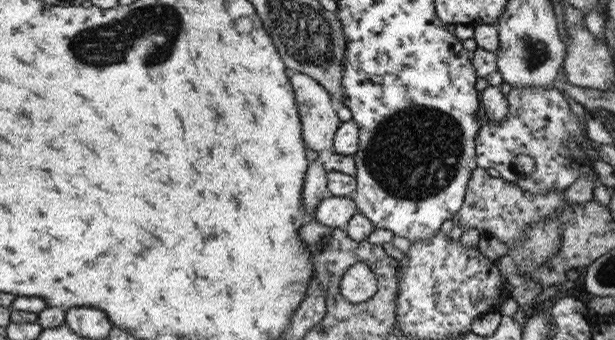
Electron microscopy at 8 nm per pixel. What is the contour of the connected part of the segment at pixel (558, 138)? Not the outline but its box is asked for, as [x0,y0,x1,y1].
[475,86,598,195]

